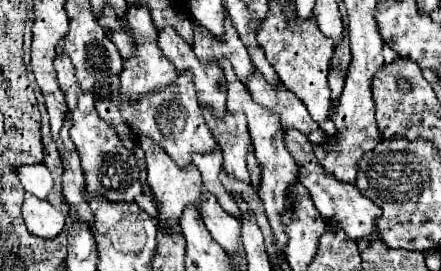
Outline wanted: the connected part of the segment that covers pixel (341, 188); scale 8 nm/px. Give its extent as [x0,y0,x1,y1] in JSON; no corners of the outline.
[284,128,382,240]

